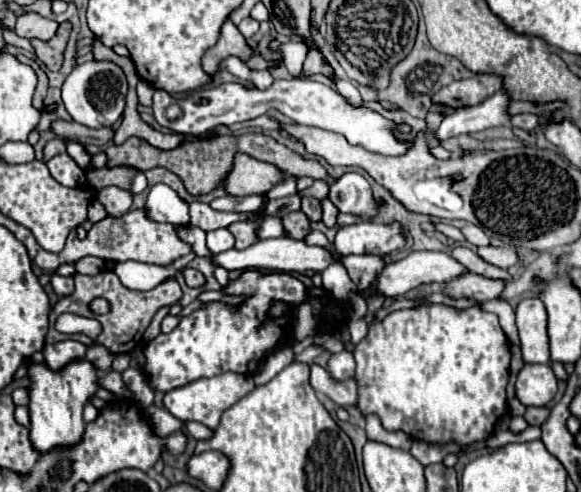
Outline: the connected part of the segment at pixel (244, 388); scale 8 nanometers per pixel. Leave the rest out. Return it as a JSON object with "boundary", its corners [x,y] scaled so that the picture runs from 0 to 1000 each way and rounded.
{"boundary":[[[384,756],[384,760],[363,764],[363,768],[343,768],[343,772],[329,776],[329,780],[322,780],[322,785],[301,789],[301,793],[294,793],[294,797],[284,801],[281,817],[284,817],[284,829],[301,850],[308,850],[312,858],[336,854],[336,858],[346,858],[346,862],[360,866],[363,874],[370,874],[377,866],[380,841],[391,829],[398,829],[408,813],[415,813],[418,805],[425,805],[435,789],[439,789],[439,780],[435,780],[432,764],[404,760],[404,756]]]}

